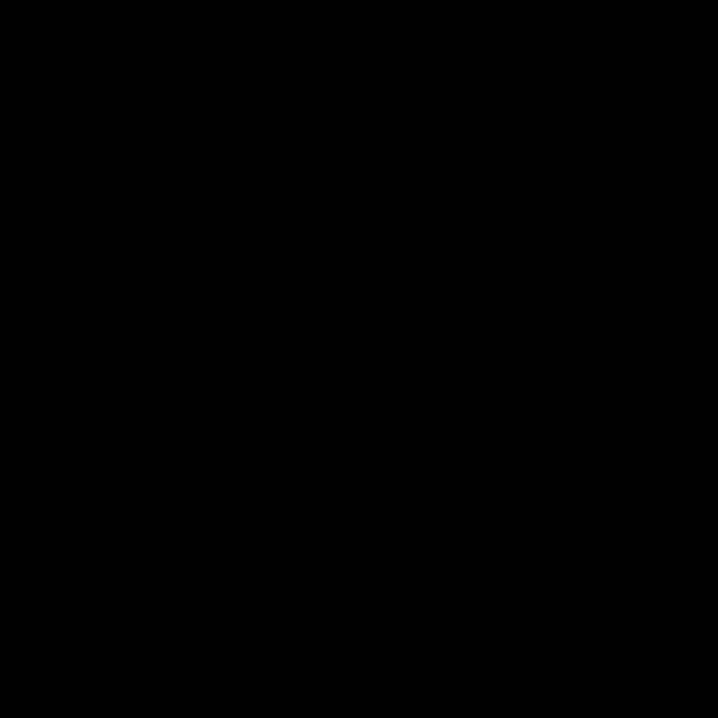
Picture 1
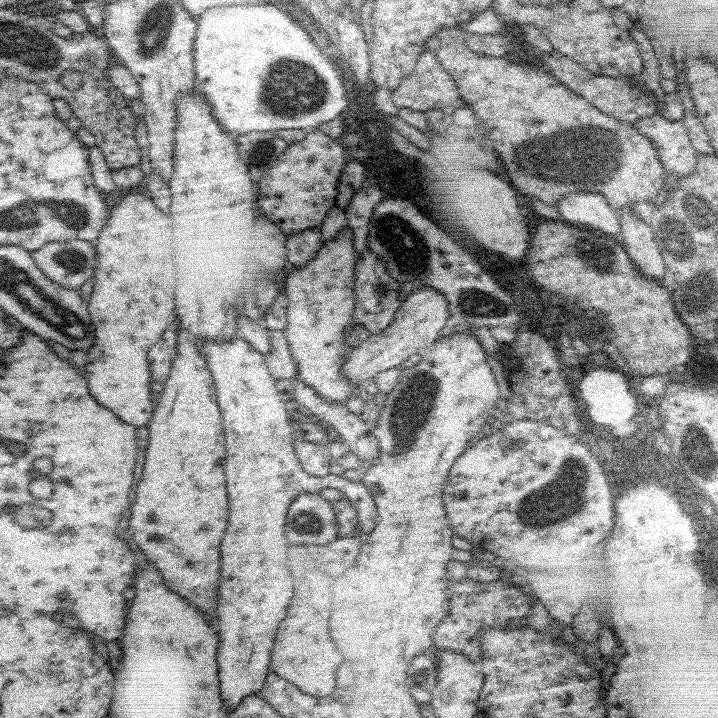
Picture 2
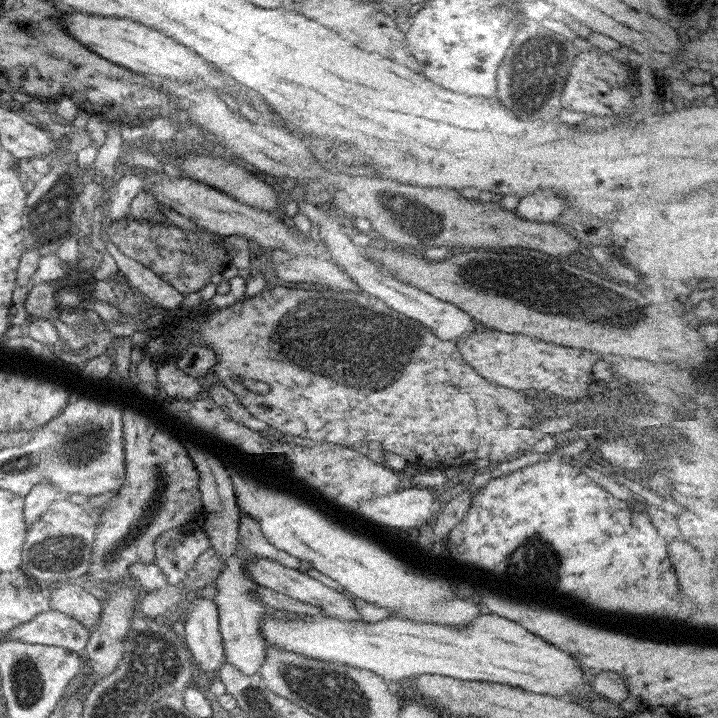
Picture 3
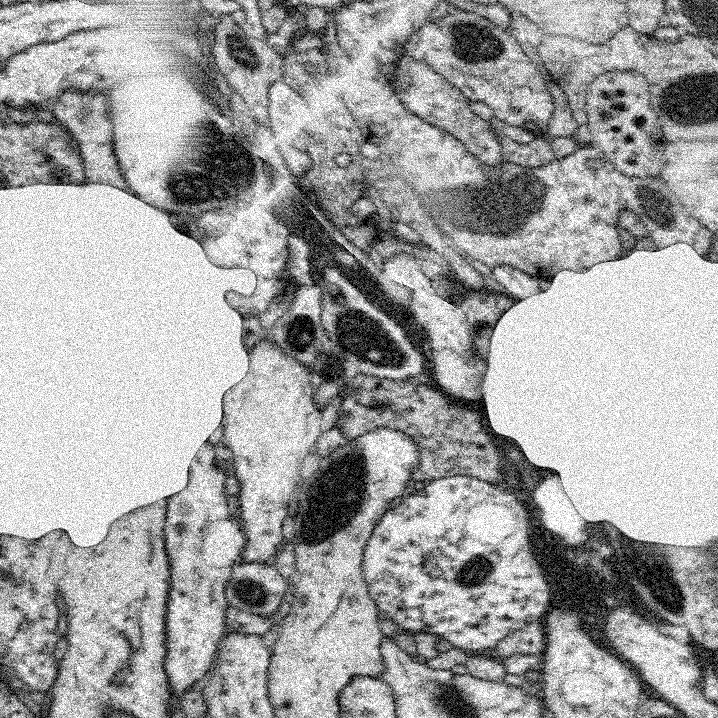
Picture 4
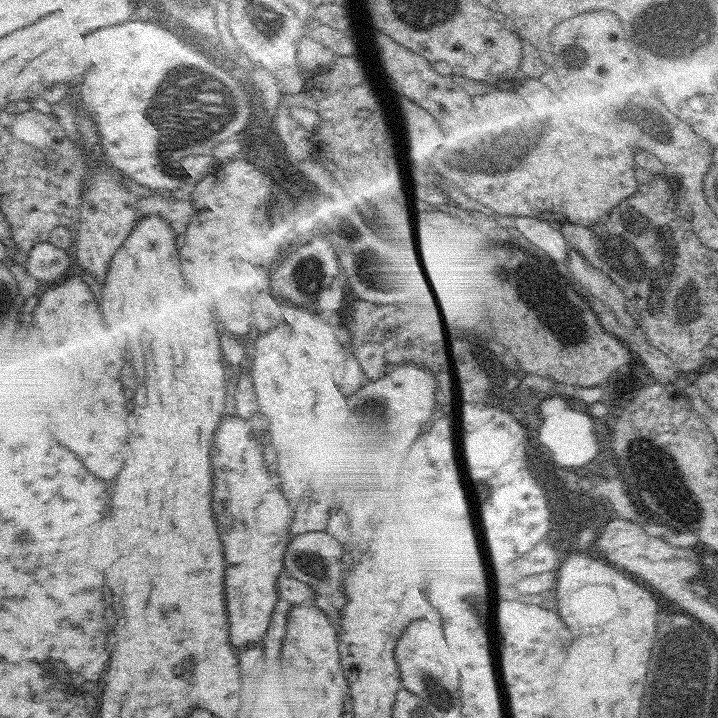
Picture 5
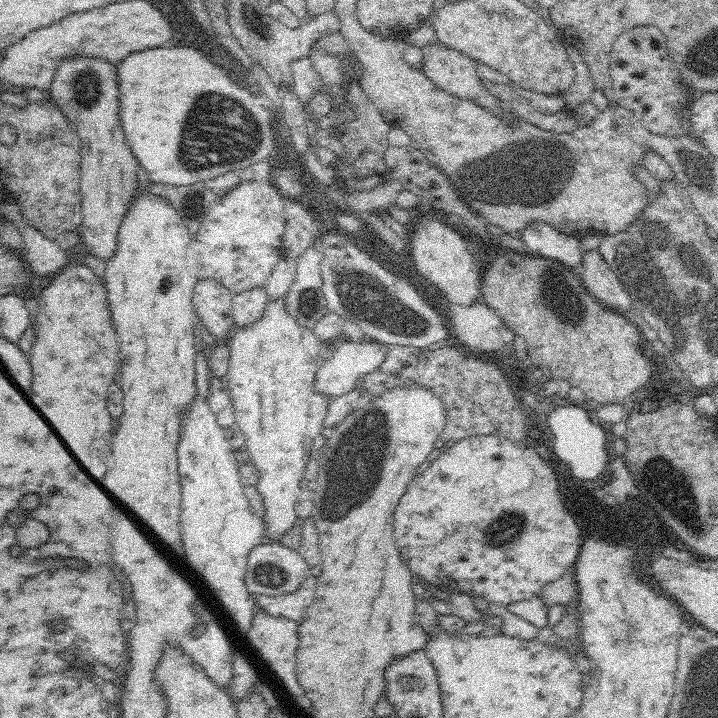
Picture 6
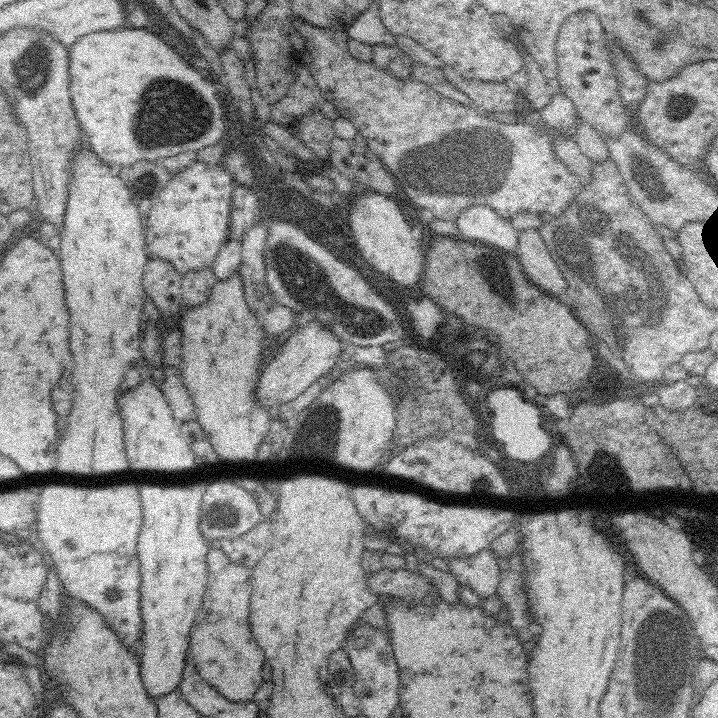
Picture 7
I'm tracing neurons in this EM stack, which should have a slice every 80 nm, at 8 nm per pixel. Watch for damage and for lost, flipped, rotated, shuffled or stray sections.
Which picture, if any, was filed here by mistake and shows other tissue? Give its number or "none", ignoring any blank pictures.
3

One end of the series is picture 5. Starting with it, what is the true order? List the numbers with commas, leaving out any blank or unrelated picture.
5, 4, 6, 7, 2

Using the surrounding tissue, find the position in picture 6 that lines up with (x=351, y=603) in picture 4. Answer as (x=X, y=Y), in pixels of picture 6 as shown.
(x=369, y=570)

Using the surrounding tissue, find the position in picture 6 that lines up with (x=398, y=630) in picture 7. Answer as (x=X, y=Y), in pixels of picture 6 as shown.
(x=458, y=674)

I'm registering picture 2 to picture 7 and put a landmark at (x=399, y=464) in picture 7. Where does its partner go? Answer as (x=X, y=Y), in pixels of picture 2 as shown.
(x=483, y=431)

